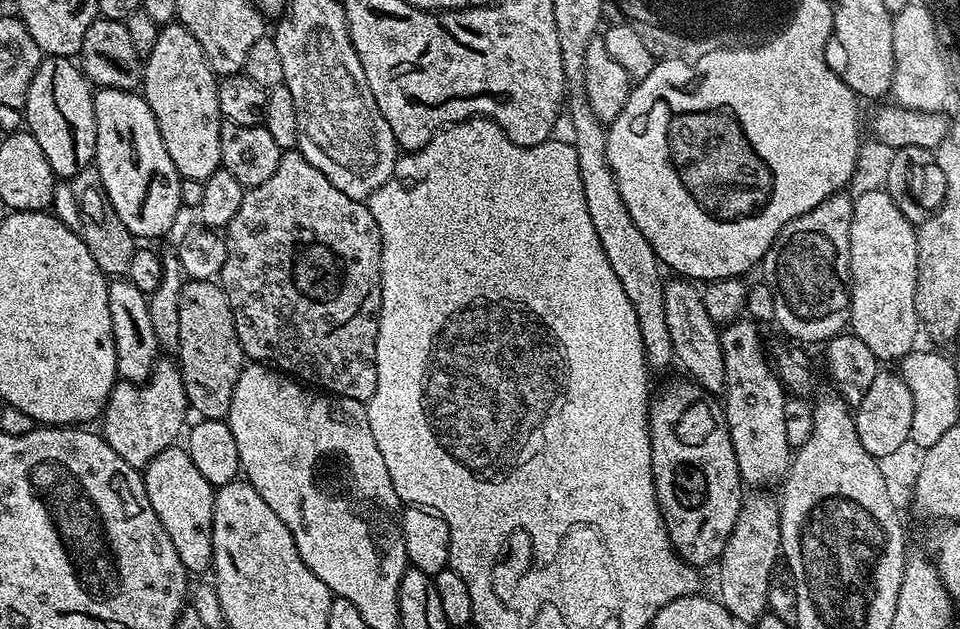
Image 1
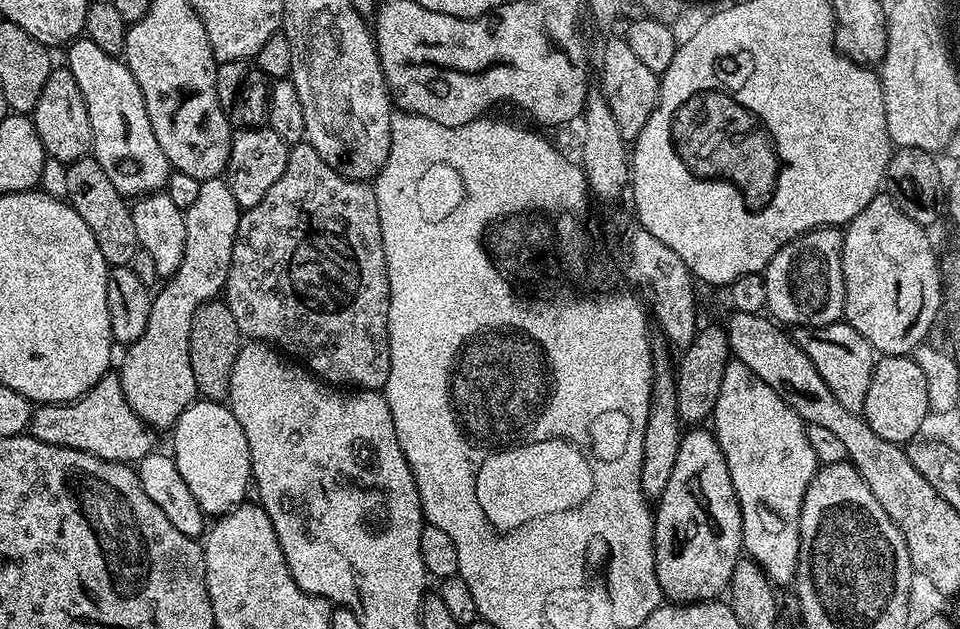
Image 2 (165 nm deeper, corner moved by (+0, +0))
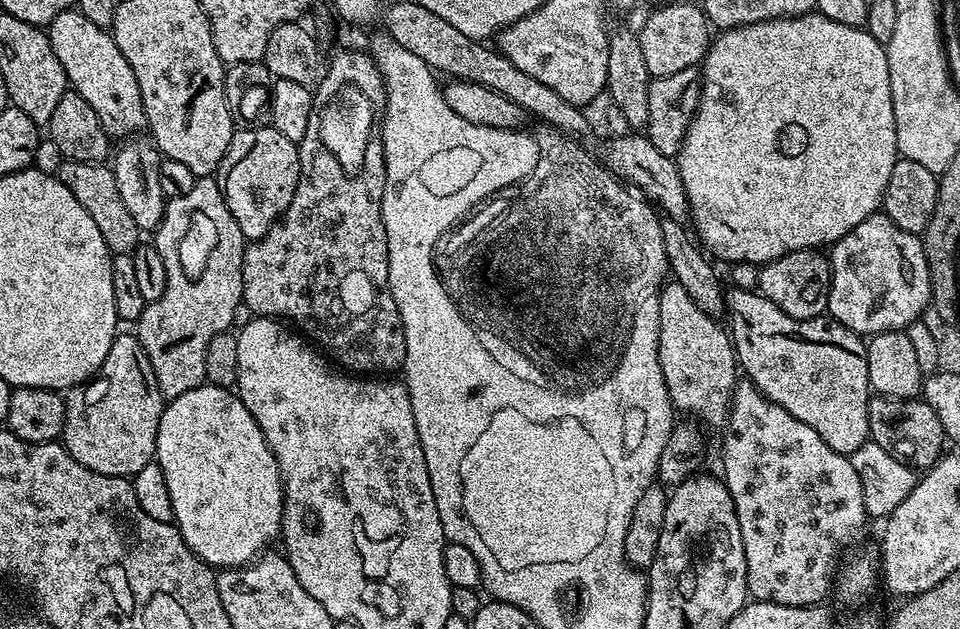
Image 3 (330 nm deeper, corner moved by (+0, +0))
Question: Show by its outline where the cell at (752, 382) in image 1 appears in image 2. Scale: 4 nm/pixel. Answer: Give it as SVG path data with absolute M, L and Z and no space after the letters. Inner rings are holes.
M732 358L726 366L726 374L722 374L722 390L718 390L710 428L720 444L734 482L734 494L742 514L743 551L768 575L773 585L791 585L798 566L802 502L818 467L814 446L808 444L804 421L795 410L786 406L786 402L782 402L782 398L778 398L778 394L774 394L774 390L770 390L770 386L766 386L766 382L762 382L762 378L758 378L758 374L754 374L754 370L750 370L750 366Z

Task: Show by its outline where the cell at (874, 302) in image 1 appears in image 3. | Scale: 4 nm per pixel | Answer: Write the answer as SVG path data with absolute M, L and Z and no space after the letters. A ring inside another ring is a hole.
M873 214L867 216L854 230L850 230L830 248L832 281L827 315L846 326L851 332L864 338L871 338L877 332L898 332L907 330L910 325L919 321L924 309L929 307L930 270L924 253L924 241L915 232L907 232L898 226L889 216Z

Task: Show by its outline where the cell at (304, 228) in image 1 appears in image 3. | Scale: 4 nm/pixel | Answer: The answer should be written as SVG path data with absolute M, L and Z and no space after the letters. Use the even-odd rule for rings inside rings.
M313 114L310 118L310 126L306 126L306 134L300 139L298 145L300 149L300 181L294 190L294 198L290 202L290 206L286 206L286 210L274 222L274 226L270 226L270 230L262 239L251 241L245 247L244 261L242 262L242 286L244 287L242 304L245 309L249 308L252 311L251 315L253 317L266 316L279 318L284 322L291 322L313 345L323 349L341 369L347 370L349 373L392 374L395 373L392 372L395 368L397 371L404 367L406 338L404 337L402 318L398 314L398 306L394 302L392 291L388 285L388 243L386 242L386 230L384 229L384 215L380 209L380 203L384 197L384 183L386 182L384 143L380 135L372 134L366 146L364 164L361 165L358 172L349 174L345 172L334 154L323 144L323 140L320 137L321 123L322 118L319 114Z

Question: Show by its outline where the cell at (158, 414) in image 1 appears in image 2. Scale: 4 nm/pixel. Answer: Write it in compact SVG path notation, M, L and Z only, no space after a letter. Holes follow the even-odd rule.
M227 179L200 181L198 199L184 212L186 242L181 265L165 288L151 297L152 309L142 336L127 345L128 353L118 369L122 394L140 421L153 430L175 428L180 415L197 399L194 366L190 366L192 316L207 300L223 293L241 211Z

